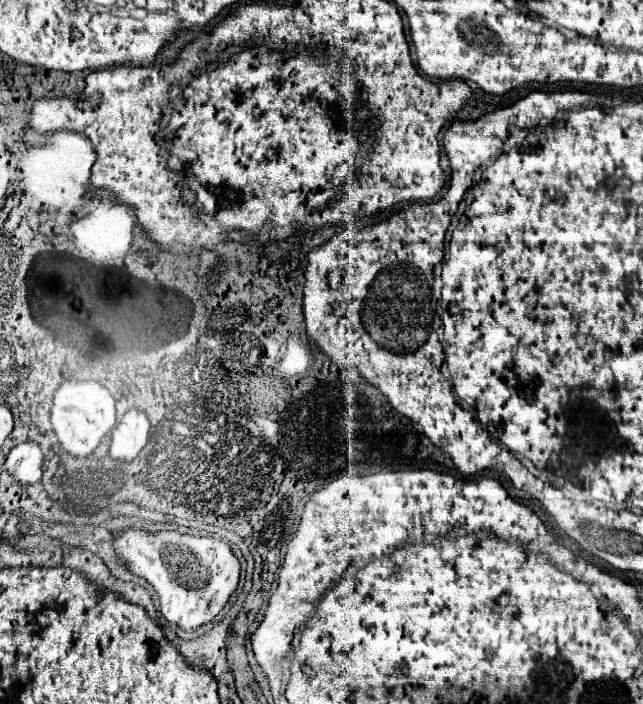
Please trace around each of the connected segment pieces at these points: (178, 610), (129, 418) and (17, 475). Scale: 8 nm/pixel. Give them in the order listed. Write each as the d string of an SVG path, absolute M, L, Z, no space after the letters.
M125 530L115 540L115 548L121 560L127 562L127 568L155 588L165 620L177 624L185 632L195 632L215 622L239 586L239 560L229 544L213 538L197 538L177 532L147 534L143 530Z
M129 410L113 430L113 436L111 436L113 440L109 448L111 460L119 464L133 462L143 450L143 446L147 444L147 436L149 436L149 420L145 412Z
M23 442L9 452L5 472L11 474L19 484L37 484L41 482L41 462L43 454L39 446L35 442Z

